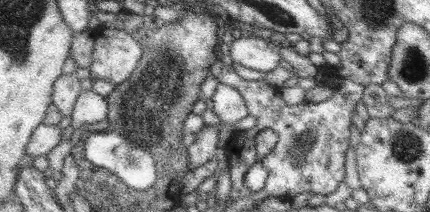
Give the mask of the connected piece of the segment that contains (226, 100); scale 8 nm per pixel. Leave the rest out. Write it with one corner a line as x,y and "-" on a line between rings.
217,84
216,90
210,97
212,112
218,116
219,124
230,126
233,135
237,132
236,122
247,115
247,110
241,97
236,90

